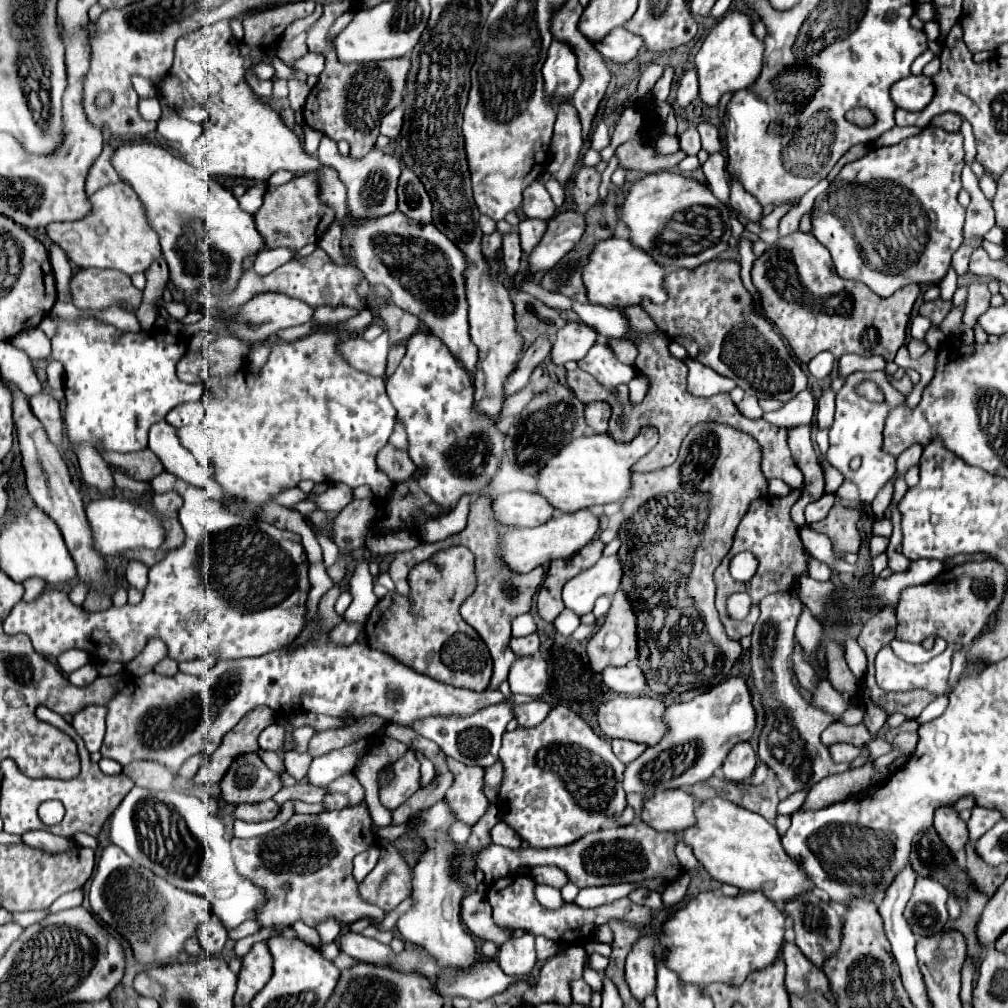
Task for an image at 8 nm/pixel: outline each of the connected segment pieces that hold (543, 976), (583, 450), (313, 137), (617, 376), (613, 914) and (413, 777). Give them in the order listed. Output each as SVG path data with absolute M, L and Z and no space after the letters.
M571 946L565 954L557 954L549 958L539 972L539 980L535 982L533 1002L535 1004L541 1004L541 1002L571 1004L569 982L581 976L583 960L585 960L583 946Z
M645 426L631 442L617 442L611 434L593 434L569 442L557 456L547 460L539 474L537 492L561 512L577 512L597 504L623 502L631 492L633 464L645 456L659 440L659 432Z
M307 125L303 126L303 132L303 147L305 151L309 152L309 154L315 154L315 150L317 150L317 146L319 146L319 138L321 138L323 134L319 134L319 132L313 132L313 130L311 130L311 127Z
M595 342L587 356L579 360L579 368L595 376L607 390L615 390L615 386L627 384L635 376L633 366L621 364L603 342Z
M513 874L513 876L505 876L505 878L495 880L487 888L487 900L493 908L493 922L497 926L511 928L511 930L521 928L521 930L531 932L535 936L541 934L545 938L551 938L557 942L571 942L571 944L577 944L577 940L583 940L585 934L591 934L593 928L605 924L611 918L619 918L619 920L625 920L631 924L647 924L651 918L649 908L637 906L629 898L623 898L623 900L617 900L613 904L593 909L581 908L573 902L571 904L564 903L559 910L547 910L535 898L535 880L531 876L525 876L525 874Z
M407 750L407 754L393 764L393 770L395 770L395 780L383 786L383 790L379 792L383 806L387 806L389 810L401 806L407 798L411 798L419 790L419 778L421 778L419 762L415 760L413 750Z

